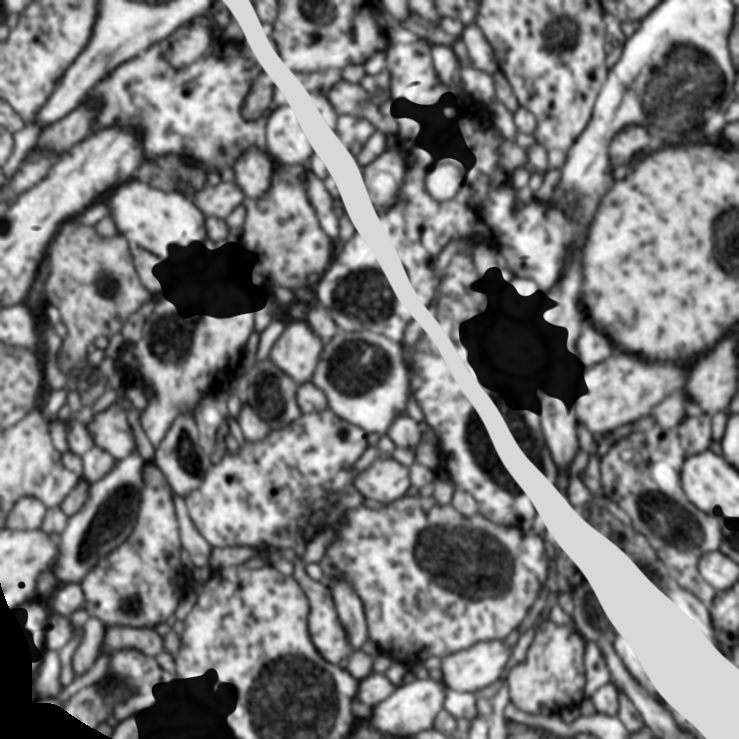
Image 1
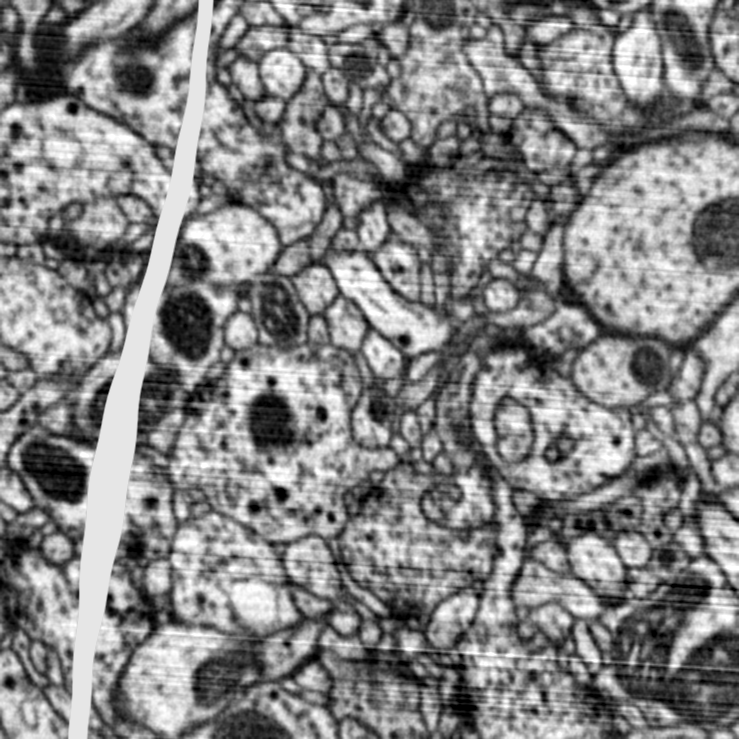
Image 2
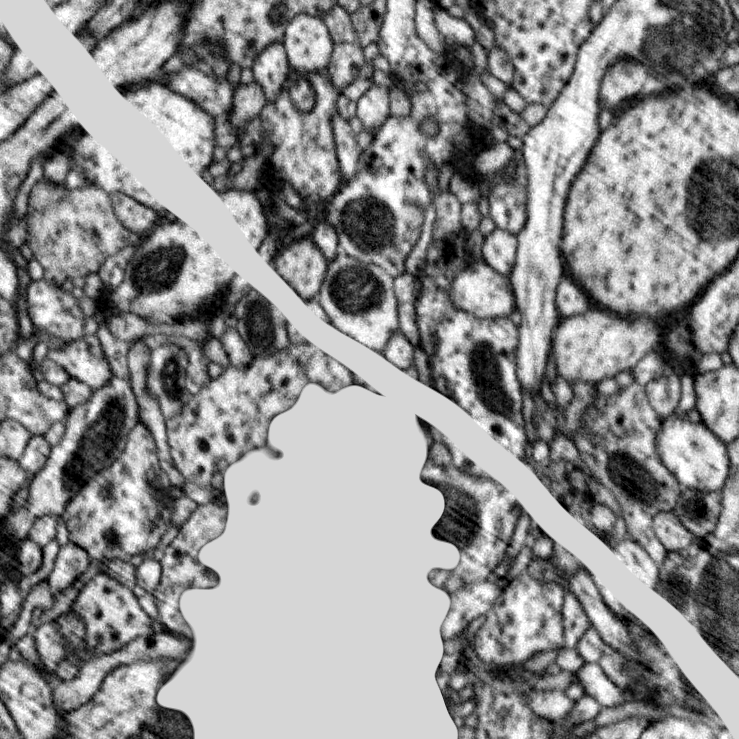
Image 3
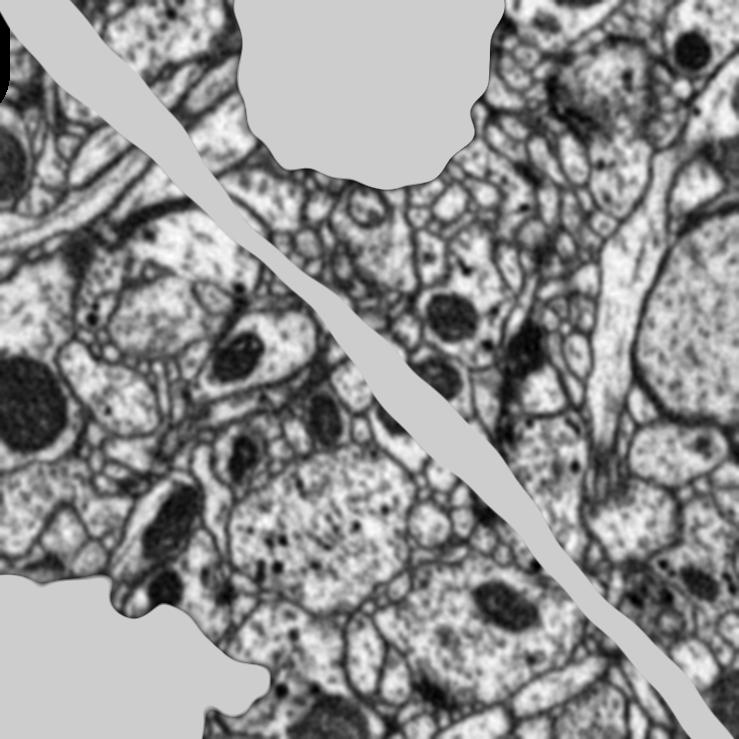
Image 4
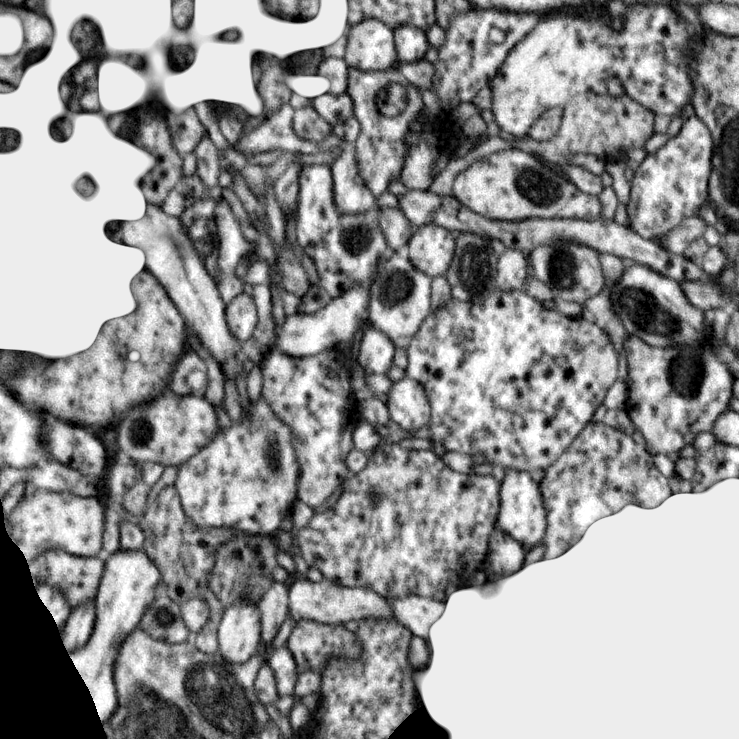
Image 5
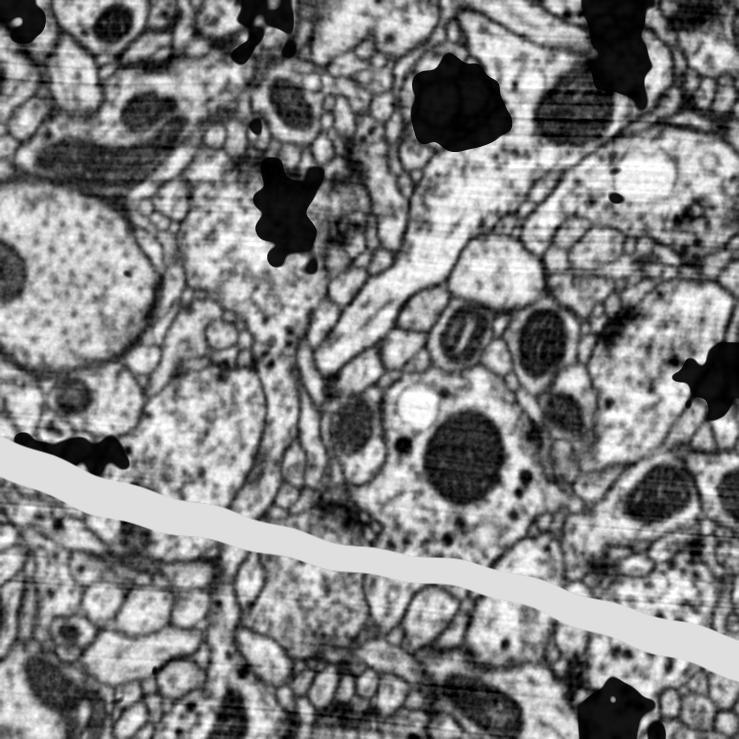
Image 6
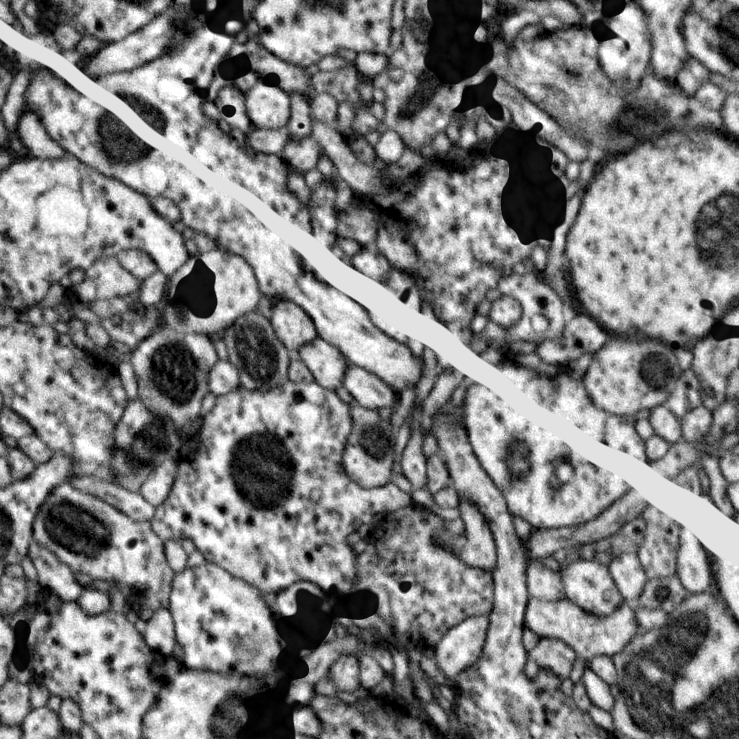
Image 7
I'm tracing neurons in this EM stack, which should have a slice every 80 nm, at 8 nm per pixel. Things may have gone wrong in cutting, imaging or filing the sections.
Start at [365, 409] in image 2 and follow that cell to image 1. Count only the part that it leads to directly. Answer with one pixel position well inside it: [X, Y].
[385, 480]

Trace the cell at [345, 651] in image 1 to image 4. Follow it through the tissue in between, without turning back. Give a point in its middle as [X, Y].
[367, 648]

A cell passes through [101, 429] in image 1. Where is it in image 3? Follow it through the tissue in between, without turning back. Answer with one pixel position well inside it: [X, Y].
[85, 361]

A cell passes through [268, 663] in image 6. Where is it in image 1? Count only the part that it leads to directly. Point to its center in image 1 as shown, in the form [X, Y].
[413, 710]

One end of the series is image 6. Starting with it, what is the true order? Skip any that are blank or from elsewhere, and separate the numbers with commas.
6, 7, 2, 5, 4, 3, 1

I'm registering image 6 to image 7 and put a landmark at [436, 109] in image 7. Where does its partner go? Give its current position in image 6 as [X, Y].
[274, 121]

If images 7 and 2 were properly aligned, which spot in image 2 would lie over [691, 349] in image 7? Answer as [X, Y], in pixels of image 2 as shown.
[685, 344]

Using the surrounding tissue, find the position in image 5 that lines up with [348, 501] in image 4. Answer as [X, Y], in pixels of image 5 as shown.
[477, 359]

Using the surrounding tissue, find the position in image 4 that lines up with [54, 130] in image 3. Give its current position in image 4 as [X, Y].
[136, 220]

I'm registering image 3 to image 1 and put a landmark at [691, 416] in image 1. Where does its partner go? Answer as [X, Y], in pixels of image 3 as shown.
[663, 376]

